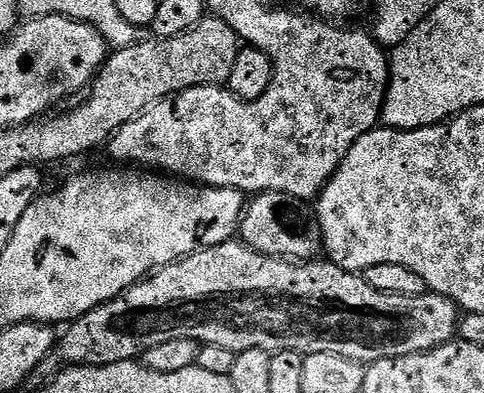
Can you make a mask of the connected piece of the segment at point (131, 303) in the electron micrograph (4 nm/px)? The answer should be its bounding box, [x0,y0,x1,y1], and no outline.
[57,239,461,366]

